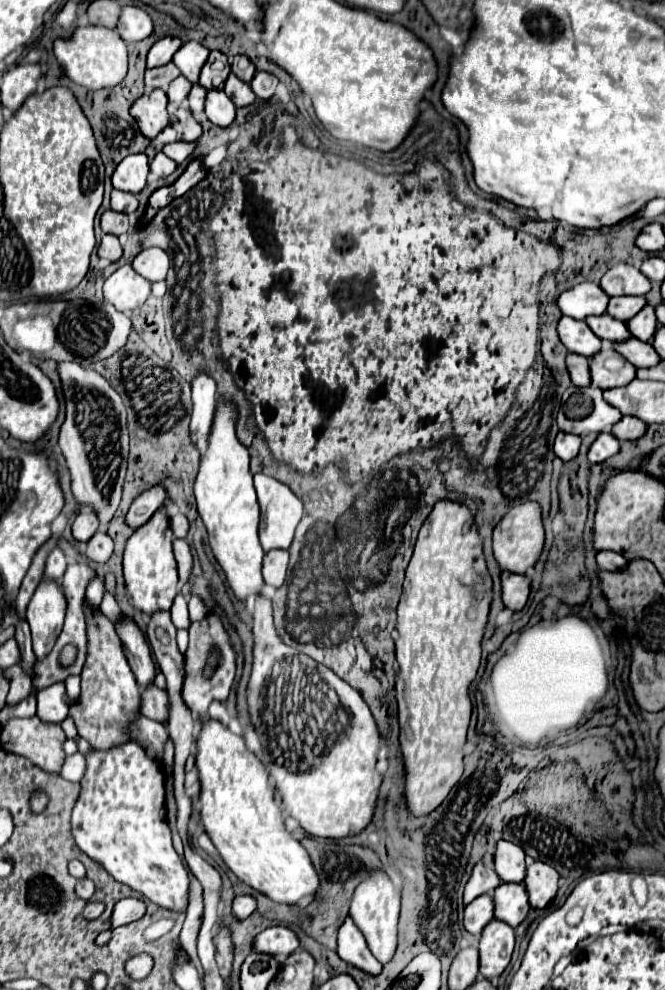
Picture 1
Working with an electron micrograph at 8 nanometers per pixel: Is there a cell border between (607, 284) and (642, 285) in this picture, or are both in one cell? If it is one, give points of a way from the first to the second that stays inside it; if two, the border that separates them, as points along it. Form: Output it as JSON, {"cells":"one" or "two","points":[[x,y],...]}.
{"cells":"one","points":[[616,271]]}

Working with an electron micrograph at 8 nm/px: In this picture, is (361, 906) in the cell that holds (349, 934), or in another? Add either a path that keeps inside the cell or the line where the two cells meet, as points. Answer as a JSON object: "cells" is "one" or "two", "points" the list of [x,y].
{"cells":"two","points":[[349,917],[352,917],[354,924],[362,932],[370,952],[383,965]]}

